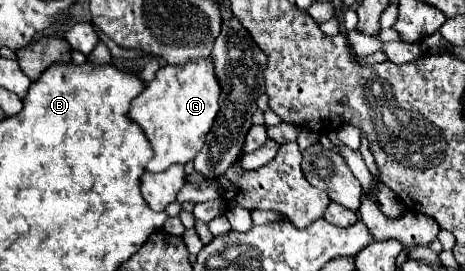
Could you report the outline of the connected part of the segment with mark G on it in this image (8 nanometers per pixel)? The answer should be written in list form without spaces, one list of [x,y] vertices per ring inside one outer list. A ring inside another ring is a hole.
[[[212,57],[188,61],[184,65],[166,65],[156,73],[156,79],[132,101],[128,117],[136,121],[154,147],[154,159],[146,171],[164,171],[172,163],[186,163],[202,149],[206,135],[220,111],[220,83],[212,69]]]

